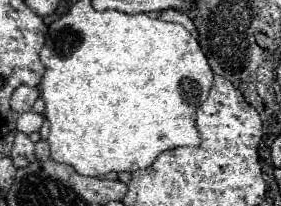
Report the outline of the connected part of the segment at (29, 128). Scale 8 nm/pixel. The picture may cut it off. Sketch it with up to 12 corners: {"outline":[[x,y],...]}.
{"outline":[[23,112],[17,118],[17,130],[31,134],[43,124],[43,116]]}

